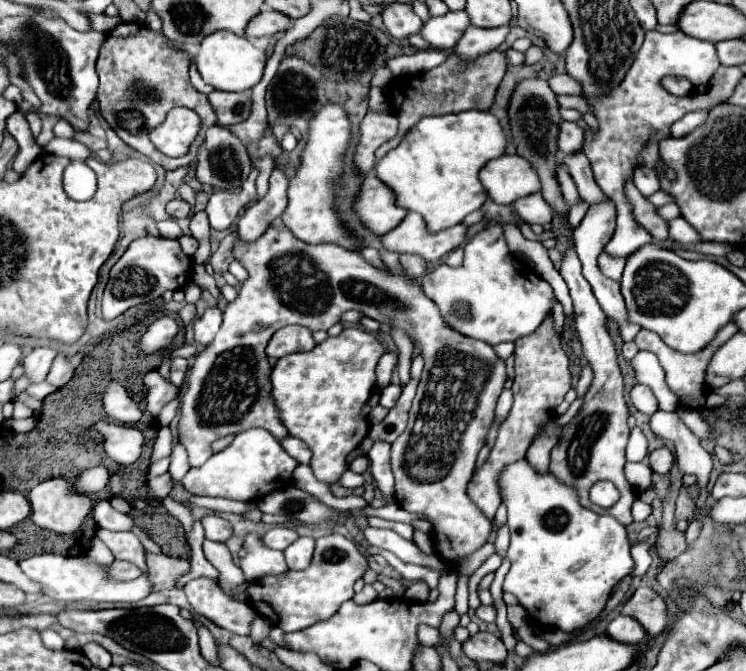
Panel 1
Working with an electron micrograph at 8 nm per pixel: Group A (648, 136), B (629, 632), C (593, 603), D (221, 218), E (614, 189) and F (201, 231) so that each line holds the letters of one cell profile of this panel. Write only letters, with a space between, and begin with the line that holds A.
A E
B
C
D
F

